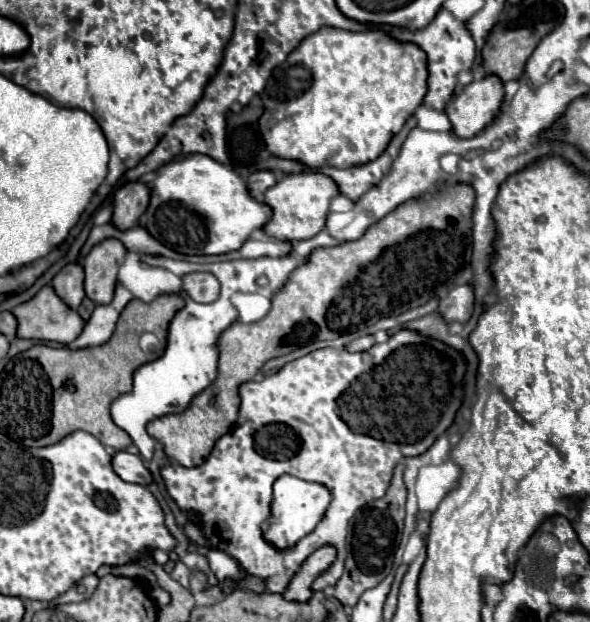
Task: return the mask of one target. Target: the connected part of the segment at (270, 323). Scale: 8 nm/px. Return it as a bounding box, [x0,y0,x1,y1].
[146,184,474,468]

